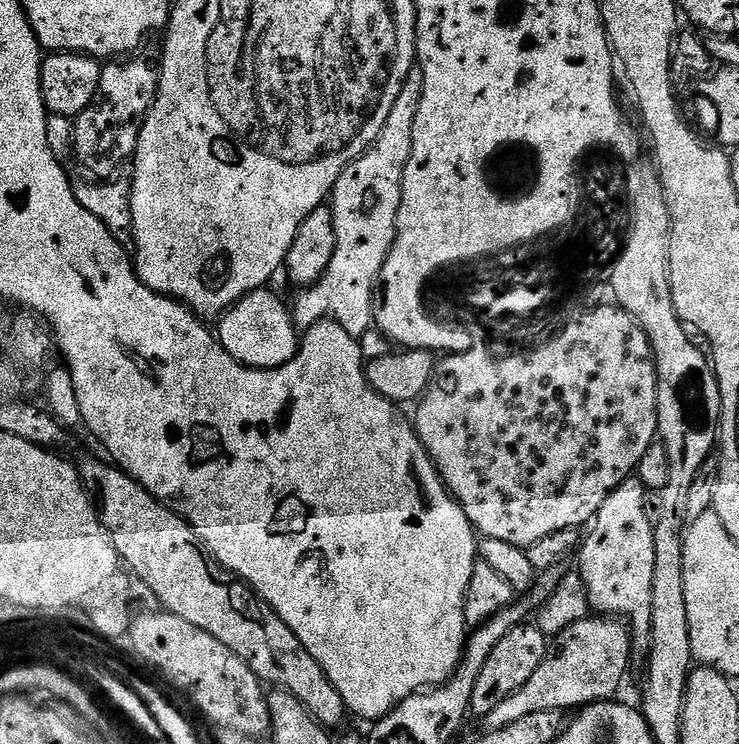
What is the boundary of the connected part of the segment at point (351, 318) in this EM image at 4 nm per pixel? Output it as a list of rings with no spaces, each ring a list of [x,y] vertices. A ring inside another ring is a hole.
[[[413,66],[394,106],[390,106],[390,118],[382,126],[380,137],[338,178],[332,187],[330,207],[336,227],[334,258],[326,274],[311,288],[301,291],[296,305],[290,311],[299,327],[307,330],[311,324],[331,318],[339,322],[354,337],[362,337],[374,324],[374,293],[378,288],[380,271],[396,241],[396,223],[402,198],[402,178],[406,162],[410,162],[410,150],[414,138],[414,118],[418,106],[422,106],[424,79],[419,66]]]

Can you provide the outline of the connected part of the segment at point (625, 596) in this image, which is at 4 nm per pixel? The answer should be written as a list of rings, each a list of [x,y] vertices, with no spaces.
[[[639,478],[623,480],[623,482],[609,494],[604,505],[598,510],[595,520],[591,521],[590,527],[587,529],[587,531],[589,530],[588,536],[586,532],[578,549],[578,557],[580,556],[578,571],[582,582],[586,582],[586,590],[590,594],[592,612],[604,618],[619,618],[625,621],[632,633],[633,649],[635,649],[637,653],[641,652],[641,654],[647,653],[652,647],[652,611],[654,610],[654,534],[656,533],[656,529],[650,522],[650,518],[646,518],[647,493],[648,489],[644,487],[644,483]]]

